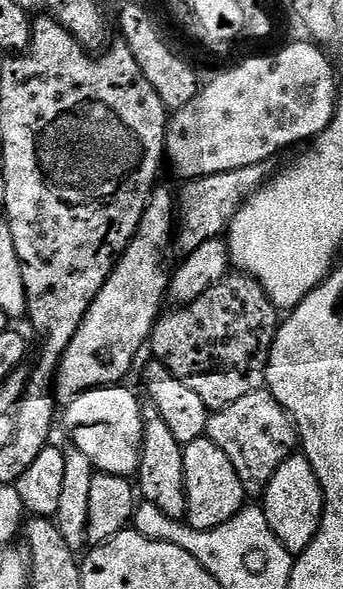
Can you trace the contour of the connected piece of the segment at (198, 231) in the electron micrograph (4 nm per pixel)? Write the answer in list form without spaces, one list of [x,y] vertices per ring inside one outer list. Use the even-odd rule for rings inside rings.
[[[256,163],[243,169],[231,169],[227,173],[184,180],[180,184],[181,192],[178,190],[175,195],[175,251],[177,247],[178,256],[195,253],[195,249],[203,245],[203,241],[218,238],[226,230],[234,211],[266,178],[265,169],[265,163]]]

